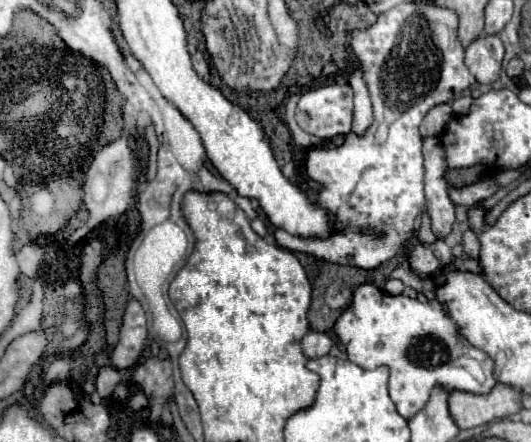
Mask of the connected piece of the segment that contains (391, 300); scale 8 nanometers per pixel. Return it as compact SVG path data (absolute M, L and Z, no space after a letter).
M363 283L355 289L353 301L349 307L339 315L333 327L335 335L341 339L341 343L347 349L347 359L351 363L357 363L359 367L365 369L375 369L375 367L389 367L391 369L391 379L389 379L389 395L403 419L413 419L417 411L425 407L425 403L431 397L431 391L435 387L441 387L445 391L465 391L473 395L483 395L489 393L495 387L495 377L493 377L493 361L489 355L485 355L481 349L475 349L461 333L457 323L449 317L445 307L433 299L433 301L417 301L407 295L389 295L381 289L377 289L373 283Z

